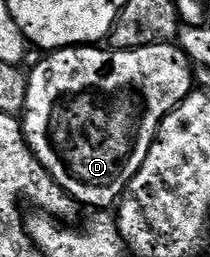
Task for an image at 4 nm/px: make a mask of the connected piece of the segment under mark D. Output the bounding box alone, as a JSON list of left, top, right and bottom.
[22,42,194,209]

